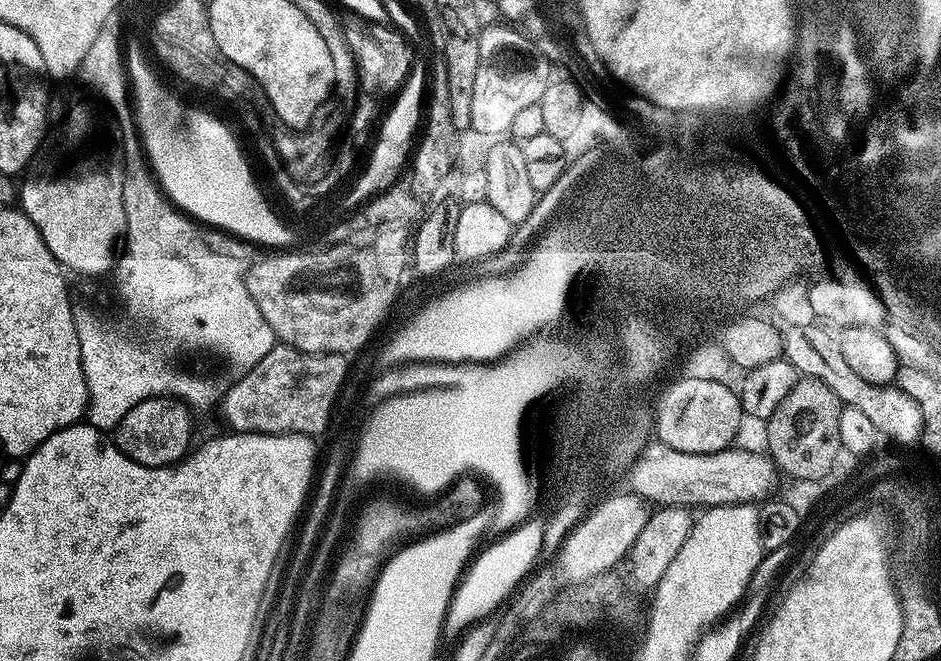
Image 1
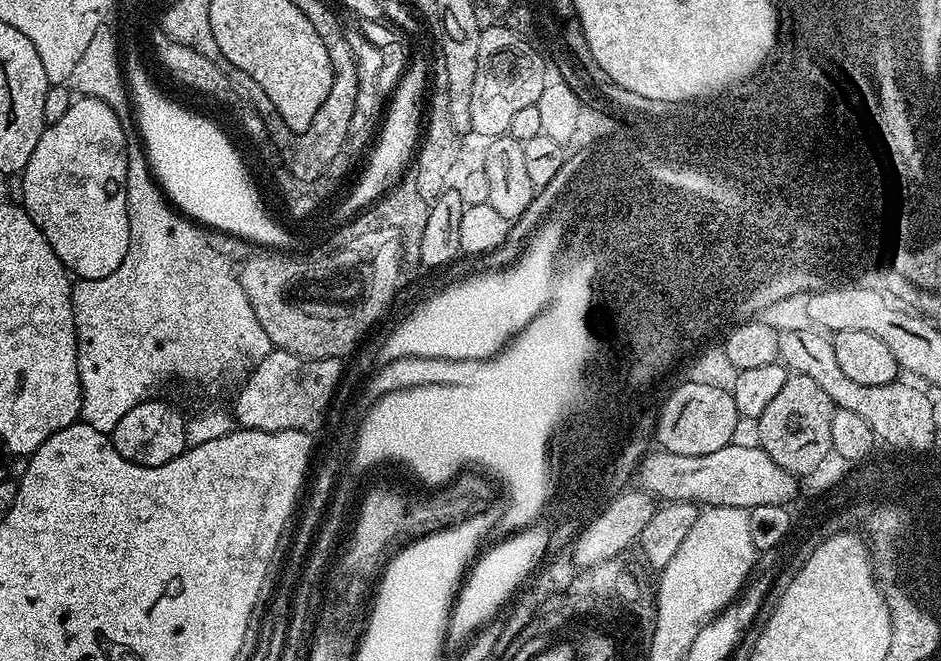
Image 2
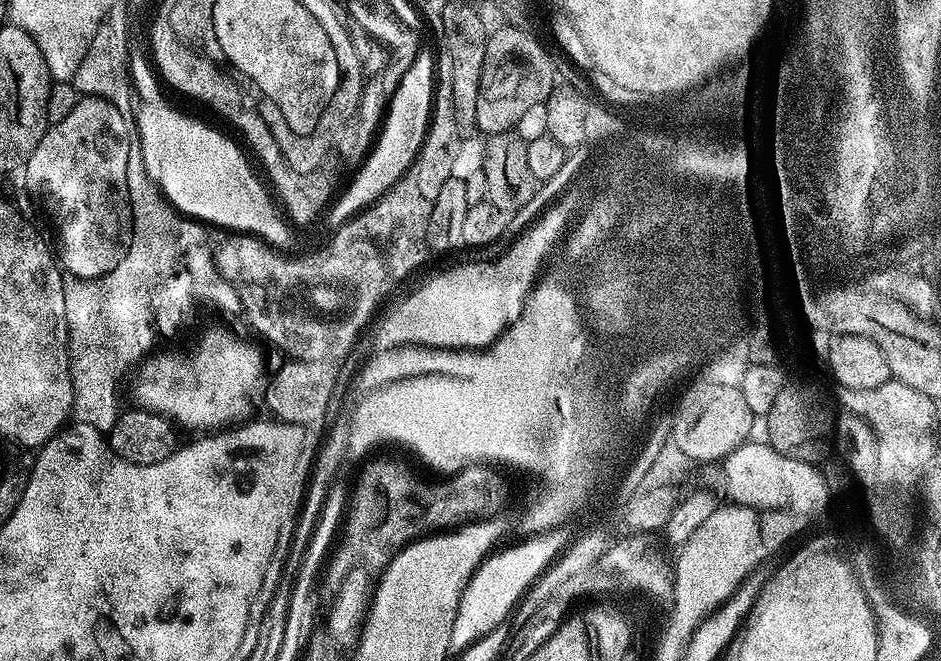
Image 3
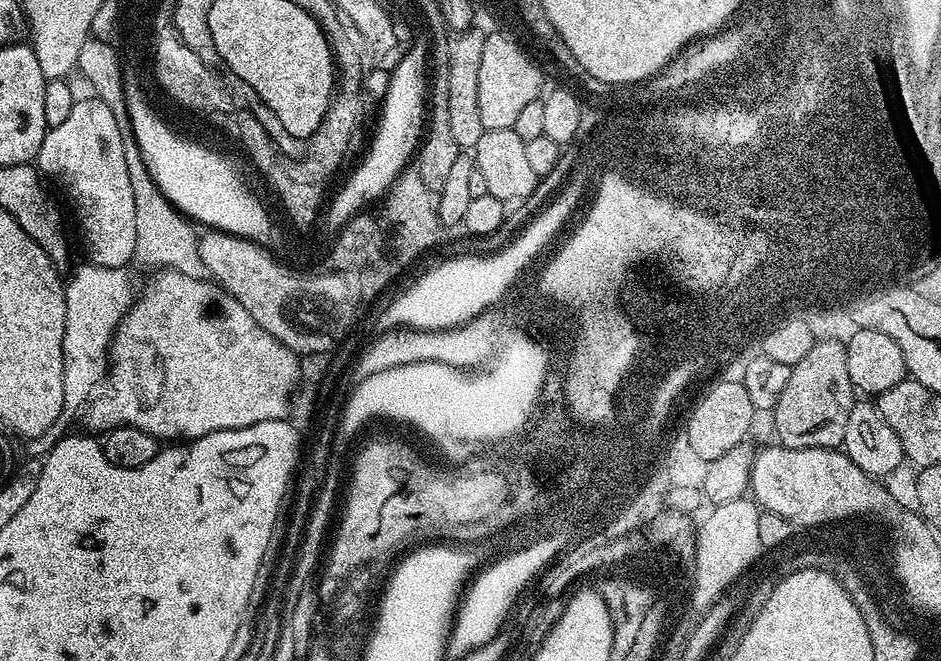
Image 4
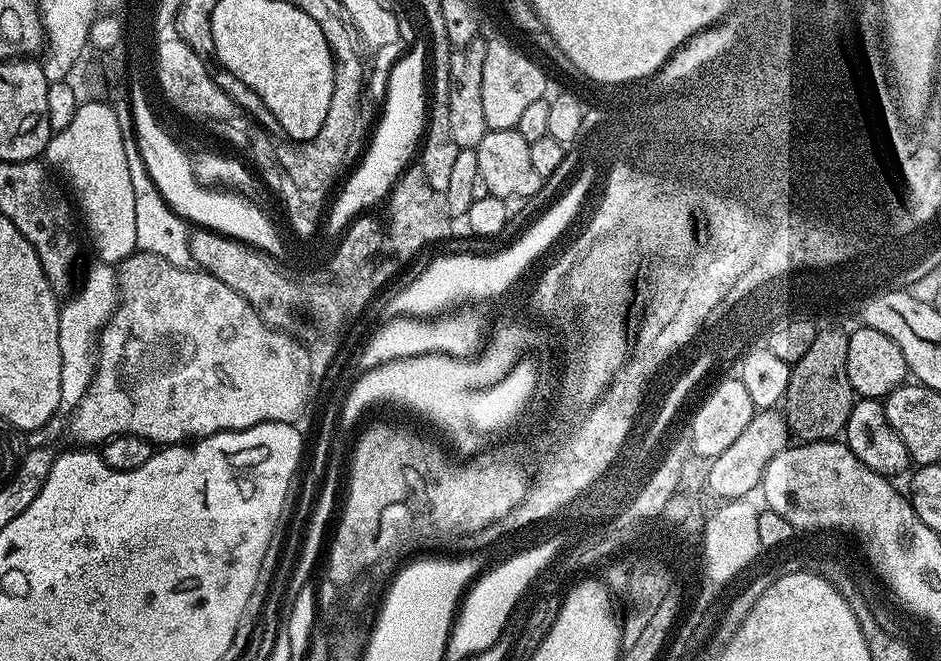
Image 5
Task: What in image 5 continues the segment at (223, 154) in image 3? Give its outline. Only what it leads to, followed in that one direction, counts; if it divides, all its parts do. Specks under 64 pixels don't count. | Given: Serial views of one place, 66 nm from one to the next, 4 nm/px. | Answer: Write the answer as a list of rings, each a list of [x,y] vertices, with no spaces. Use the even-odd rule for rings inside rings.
[[[133,110],[132,121],[135,123],[138,146],[146,164],[147,173],[158,186],[164,201],[185,221],[199,227],[208,228],[223,236],[242,241],[259,252],[280,254],[279,240],[272,234],[267,218],[260,218],[261,207],[247,197],[230,190],[221,190],[205,186],[198,181],[194,173],[191,157],[188,158],[179,144],[162,128],[158,120],[148,116],[146,110]]]

